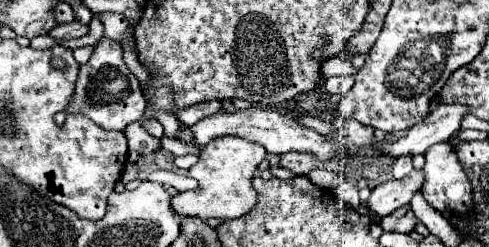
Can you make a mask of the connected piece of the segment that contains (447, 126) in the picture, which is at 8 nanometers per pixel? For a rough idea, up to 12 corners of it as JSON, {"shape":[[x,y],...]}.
{"shape":[[439,106],[395,142],[373,142],[391,160],[425,154],[461,128],[467,108]]}

